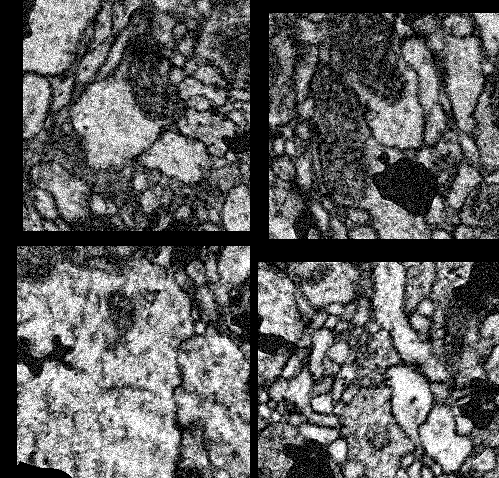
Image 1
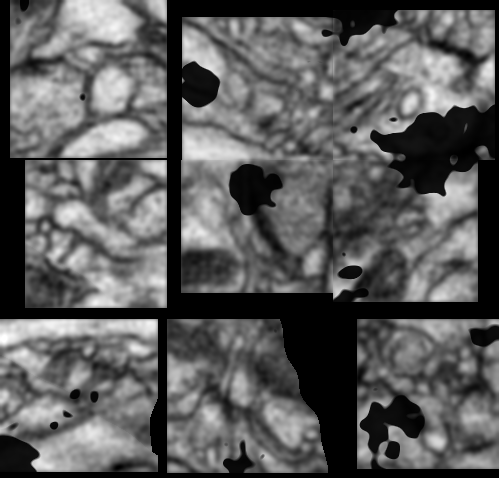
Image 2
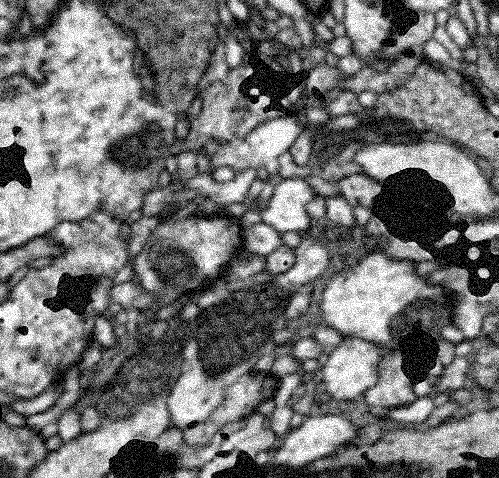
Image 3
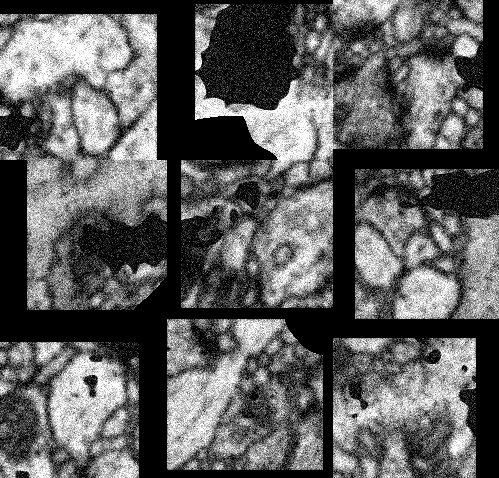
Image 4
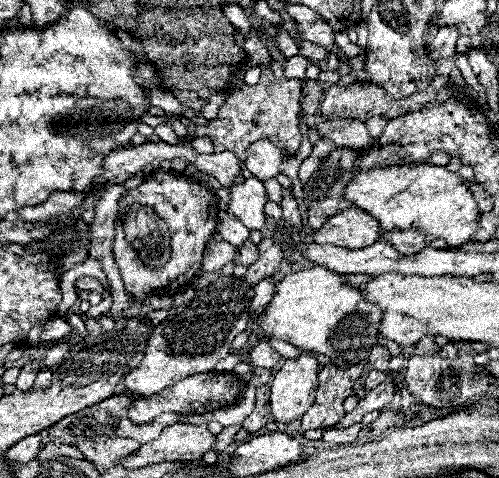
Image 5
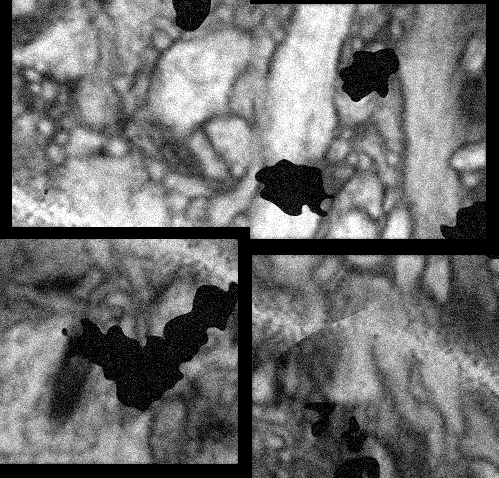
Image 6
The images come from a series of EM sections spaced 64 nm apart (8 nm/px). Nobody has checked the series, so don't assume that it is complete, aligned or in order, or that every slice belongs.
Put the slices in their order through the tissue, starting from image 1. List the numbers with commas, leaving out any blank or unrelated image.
1, 3, 5, 6, 2, 4

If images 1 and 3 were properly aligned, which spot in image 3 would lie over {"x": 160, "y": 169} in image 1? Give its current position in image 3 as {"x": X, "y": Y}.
{"x": 334, "y": 349}

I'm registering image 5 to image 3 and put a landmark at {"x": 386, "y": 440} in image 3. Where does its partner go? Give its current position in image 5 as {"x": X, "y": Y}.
{"x": 316, "y": 462}

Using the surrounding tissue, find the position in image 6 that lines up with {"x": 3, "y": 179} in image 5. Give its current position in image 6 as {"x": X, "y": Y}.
{"x": 119, "y": 443}

